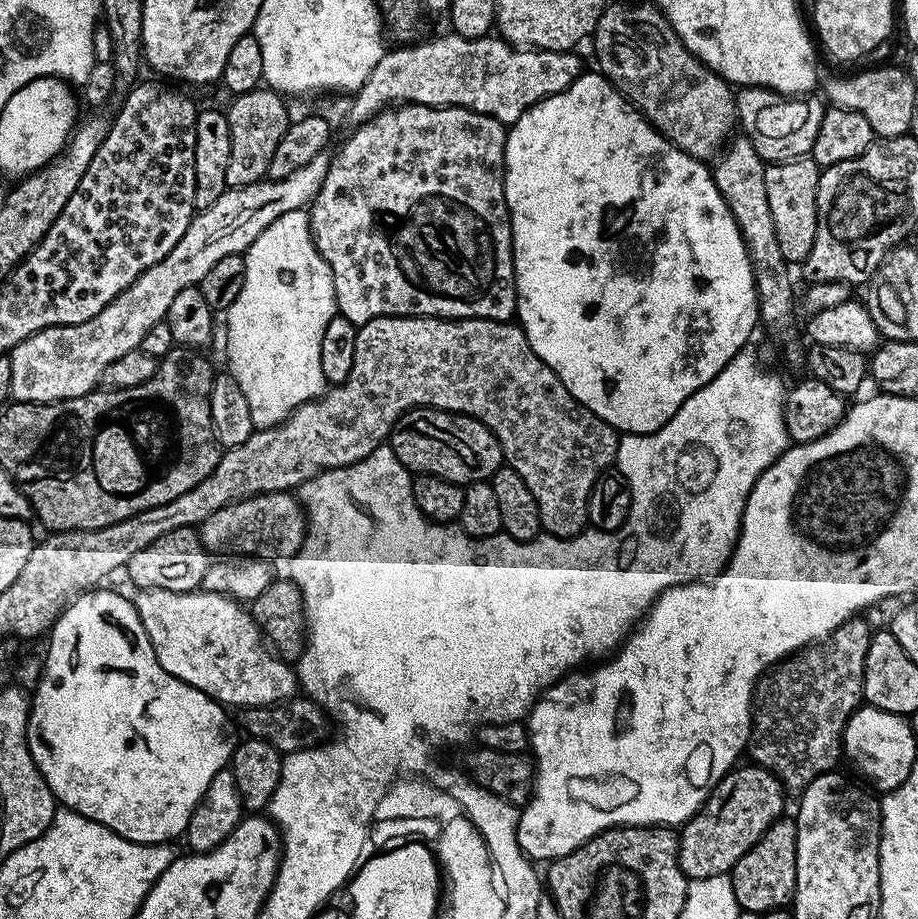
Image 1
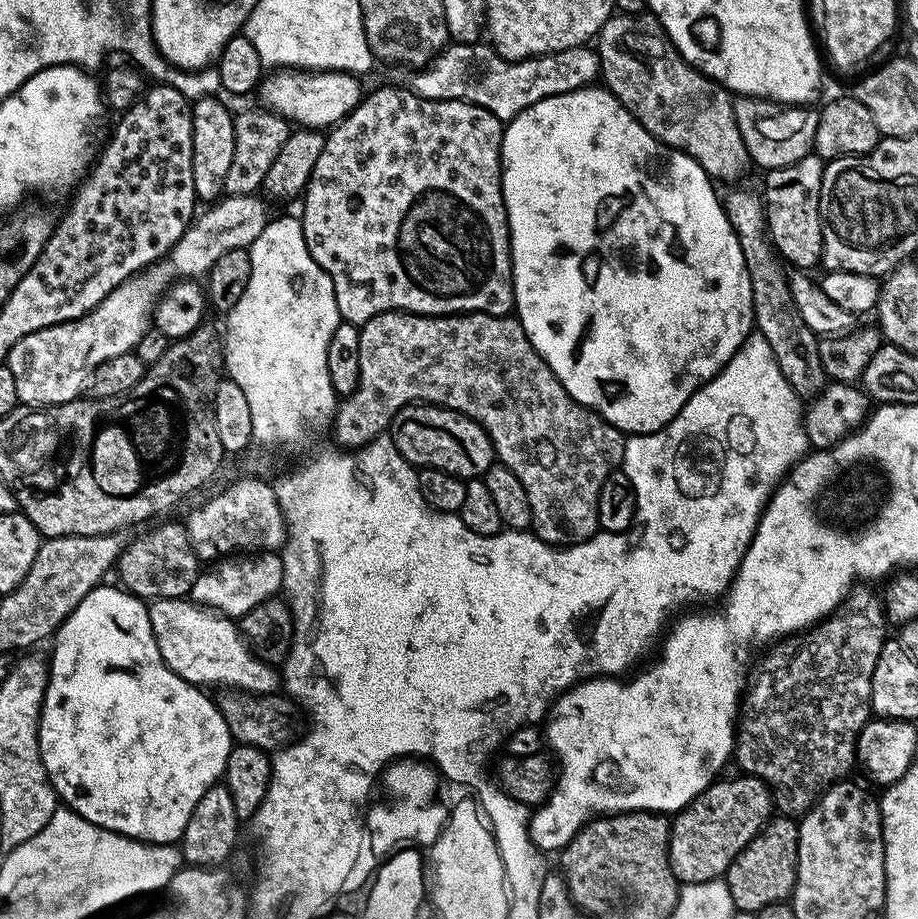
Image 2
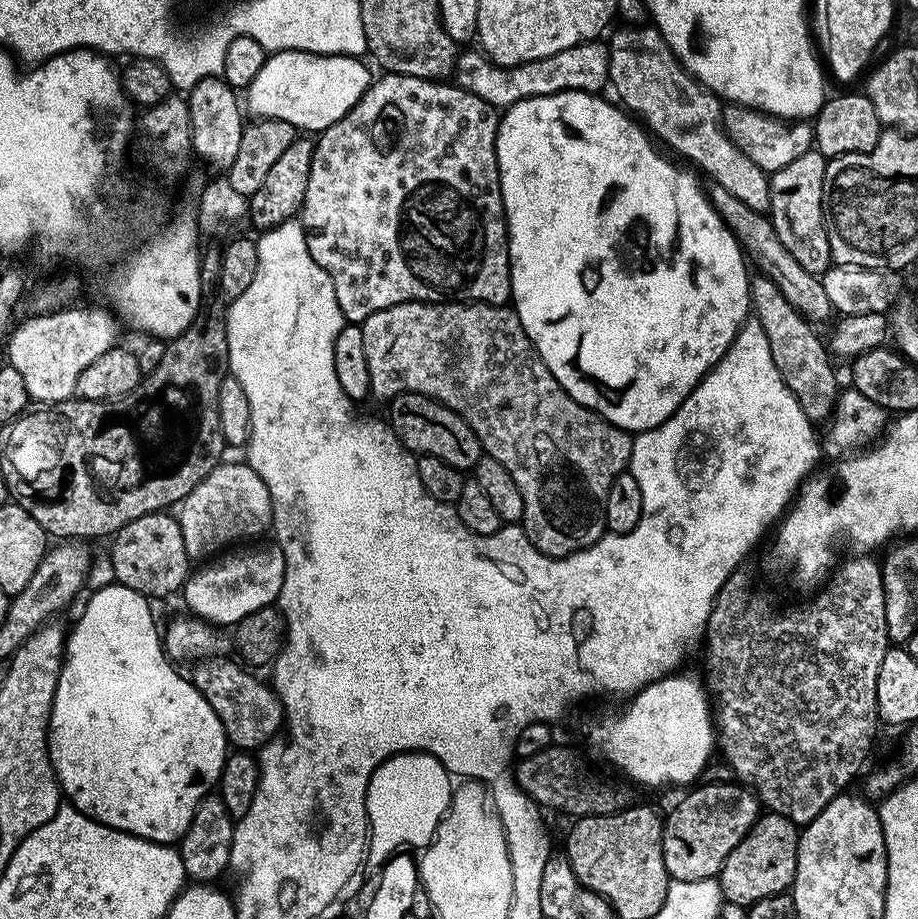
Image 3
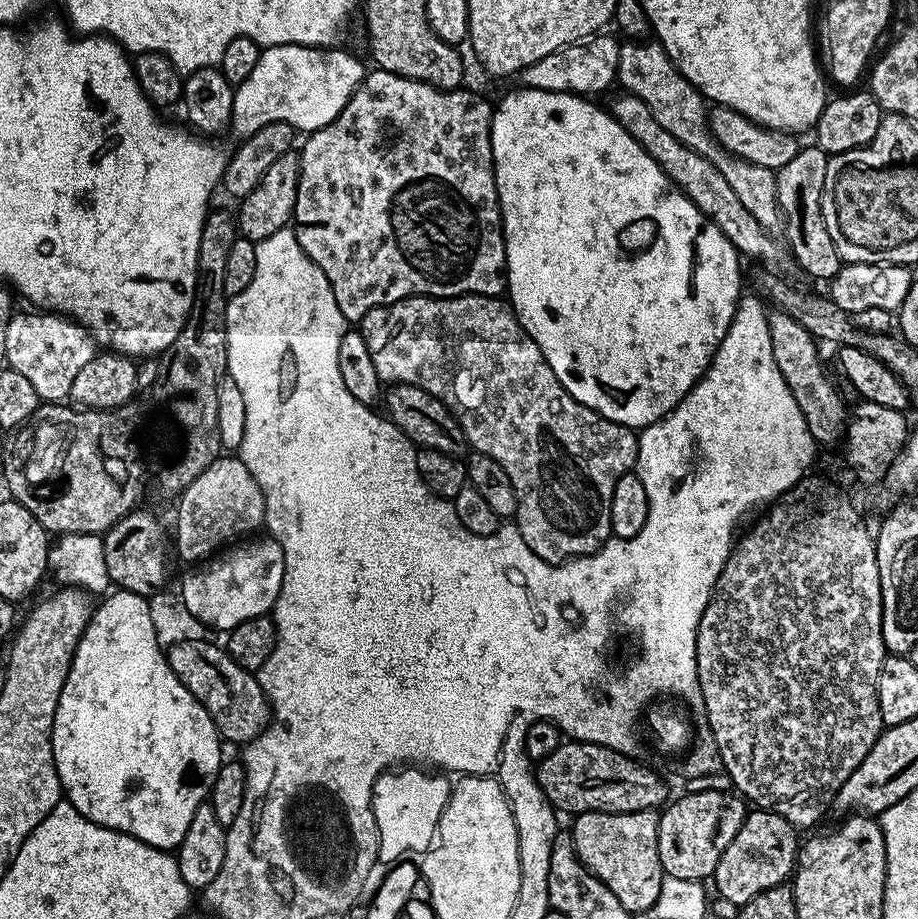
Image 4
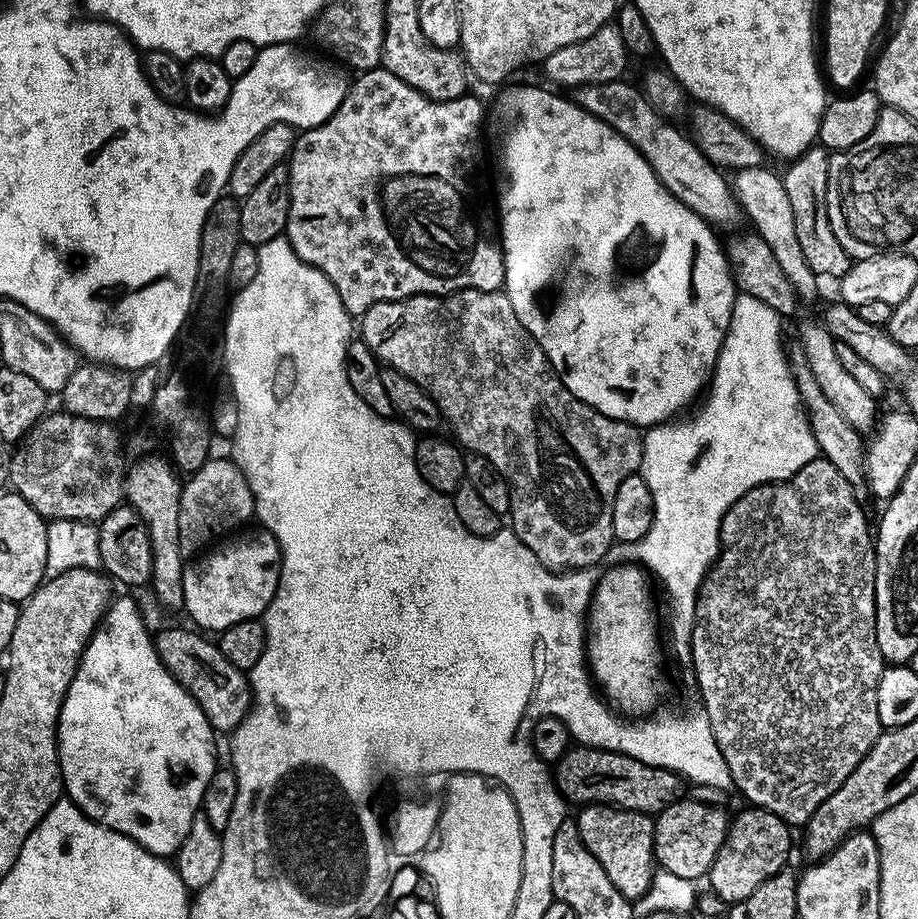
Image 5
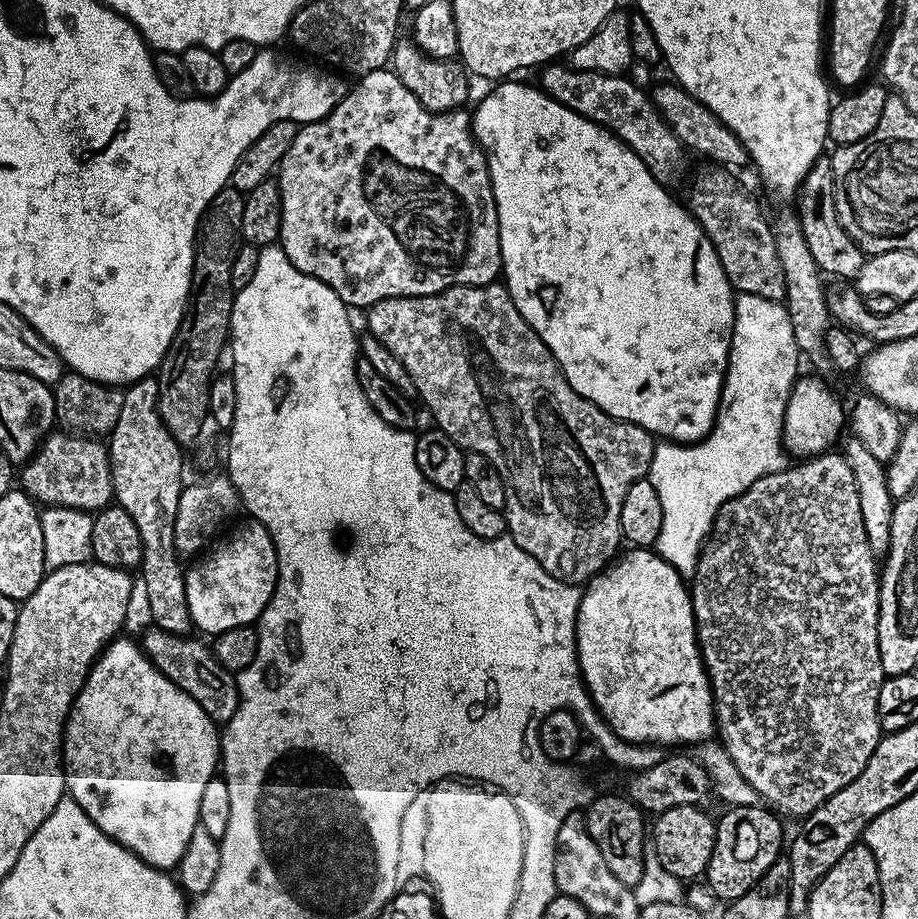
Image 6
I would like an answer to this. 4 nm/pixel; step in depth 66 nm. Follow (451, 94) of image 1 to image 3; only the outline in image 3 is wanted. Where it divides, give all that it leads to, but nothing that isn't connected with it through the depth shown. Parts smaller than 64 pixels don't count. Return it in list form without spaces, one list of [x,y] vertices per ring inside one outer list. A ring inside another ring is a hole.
[[[602,42],[575,44],[553,56],[547,56],[534,62],[519,64],[513,68],[503,68],[488,59],[483,51],[461,51],[456,57],[454,80],[459,87],[473,92],[478,98],[490,102],[497,110],[507,110],[520,100],[535,96],[549,96],[559,92],[599,93],[608,78],[608,44]]]

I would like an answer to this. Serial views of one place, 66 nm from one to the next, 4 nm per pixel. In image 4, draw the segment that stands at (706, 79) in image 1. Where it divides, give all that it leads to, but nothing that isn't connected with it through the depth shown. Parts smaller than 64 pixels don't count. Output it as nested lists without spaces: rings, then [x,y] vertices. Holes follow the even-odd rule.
[[[628,40],[621,43],[620,61],[618,62],[618,70],[616,71],[619,87],[625,92],[632,92],[638,98],[642,98],[642,102],[646,102],[646,106],[650,106],[650,114],[654,114],[654,118],[658,118],[658,123],[664,129],[670,130],[670,134],[674,134],[674,138],[678,138],[678,142],[682,142],[684,146],[690,146],[690,150],[694,150],[699,156],[709,160],[720,171],[722,178],[726,178],[726,182],[730,182],[734,194],[738,194],[742,206],[746,206],[746,210],[750,210],[750,214],[754,214],[754,218],[758,218],[758,222],[762,222],[762,226],[766,230],[776,230],[776,227],[780,224],[780,220],[782,224],[782,213],[778,206],[776,172],[766,166],[754,166],[754,162],[746,162],[742,158],[738,158],[733,152],[727,152],[716,141],[708,125],[709,105],[706,103],[704,97],[701,96],[700,91],[676,69],[674,62],[665,54],[664,48],[659,42],[648,43],[644,40]]]

